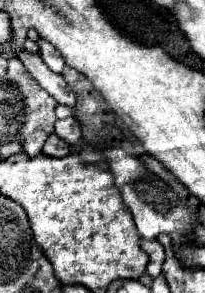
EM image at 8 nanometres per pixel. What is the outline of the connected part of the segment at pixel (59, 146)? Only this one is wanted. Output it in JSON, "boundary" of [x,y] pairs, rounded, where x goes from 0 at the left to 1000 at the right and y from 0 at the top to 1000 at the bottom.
{"boundary":[[[263,454],[224,474],[215,509],[205,509],[205,522],[234,529],[234,536],[312,536],[312,529],[332,529],[332,515],[341,515],[341,495],[312,488],[312,481],[302,481],[283,461],[263,461]]]}

